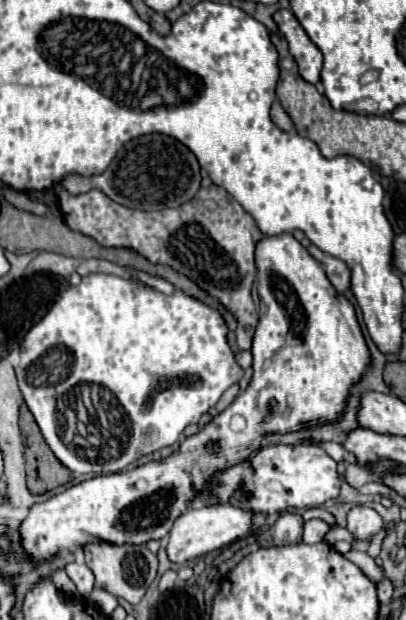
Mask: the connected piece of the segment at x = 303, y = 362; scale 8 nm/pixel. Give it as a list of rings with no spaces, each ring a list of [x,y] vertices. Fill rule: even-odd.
[[[288,232],[266,236],[256,244],[256,270],[260,322],[252,342],[254,374],[246,390],[240,392],[236,400],[212,420],[212,426],[218,428],[204,426],[198,434],[184,438],[180,448],[168,458],[144,462],[128,472],[90,478],[66,488],[42,504],[34,504],[28,518],[20,526],[22,544],[34,558],[52,560],[62,548],[76,550],[76,546],[88,542],[146,544],[148,540],[162,540],[170,534],[176,518],[184,514],[194,496],[206,492],[208,484],[216,484],[214,474],[250,460],[258,450],[262,450],[268,434],[300,432],[304,428],[332,424],[342,418],[354,384],[360,382],[372,364],[372,356],[356,320],[354,306],[332,288],[320,262],[316,262],[308,250],[302,248],[302,244]]]

